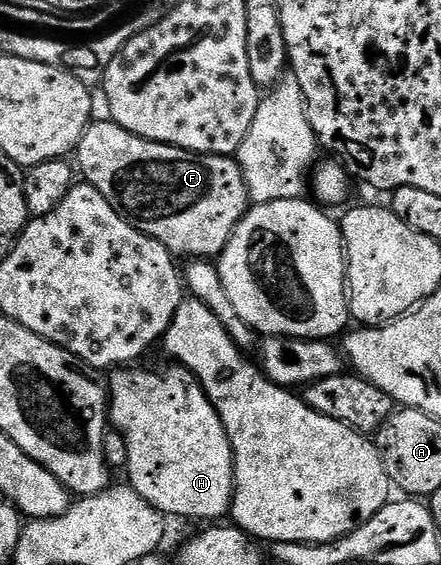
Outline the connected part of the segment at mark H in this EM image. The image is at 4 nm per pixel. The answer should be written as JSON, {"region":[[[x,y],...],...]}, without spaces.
{"region":[[[170,363],[167,369],[158,369],[153,373],[150,369],[134,369],[138,367],[119,367],[109,374],[108,396],[110,399],[110,411],[108,421],[117,432],[126,438],[126,463],[124,472],[127,473],[128,484],[135,489],[152,507],[156,507],[167,518],[191,517],[194,521],[206,521],[202,523],[214,523],[217,517],[226,517],[230,512],[230,505],[234,502],[234,452],[230,446],[230,440],[226,434],[224,423],[216,411],[216,407],[210,401],[210,396],[202,389],[202,384],[194,378],[189,369],[185,369],[177,363]]]}

